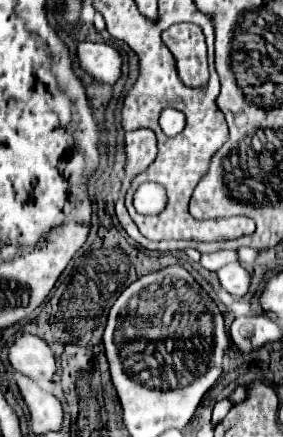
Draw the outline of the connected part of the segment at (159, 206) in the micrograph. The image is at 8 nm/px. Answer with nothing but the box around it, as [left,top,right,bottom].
[134,183,168,215]

